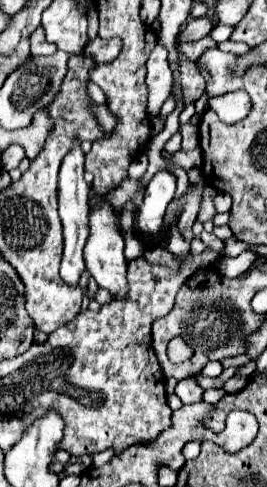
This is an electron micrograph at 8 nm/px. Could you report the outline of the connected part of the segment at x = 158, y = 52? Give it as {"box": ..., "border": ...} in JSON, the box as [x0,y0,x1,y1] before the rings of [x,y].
{"box":[147,45,173,117],"border":[[[157,45],[147,59],[147,89],[149,89],[147,113],[151,117],[155,117],[161,111],[165,99],[171,95],[171,85],[173,77],[167,61],[167,49],[163,45]]]}

